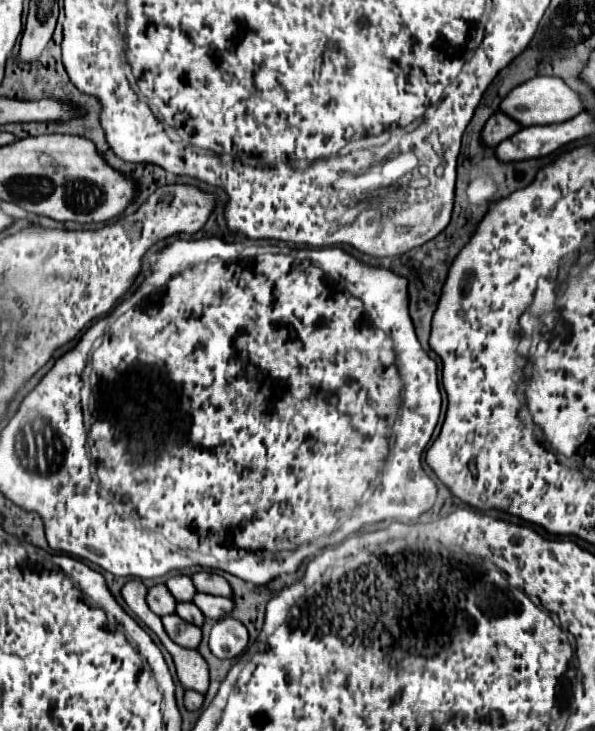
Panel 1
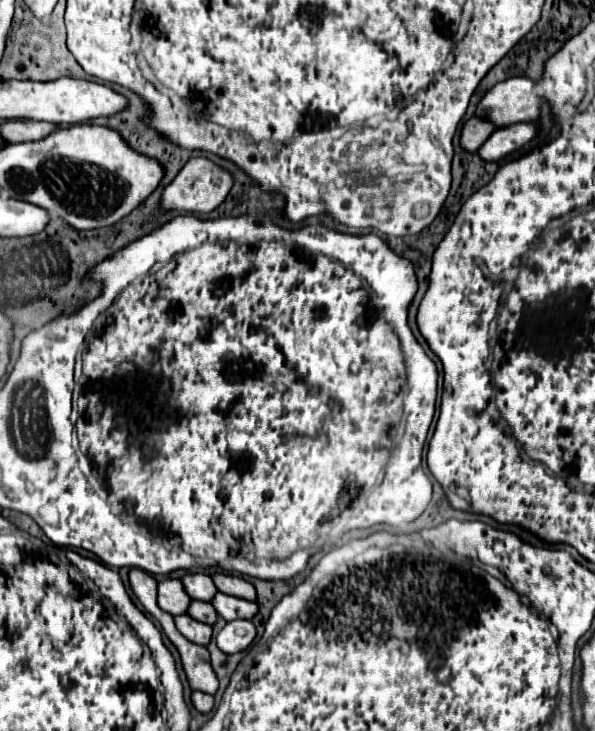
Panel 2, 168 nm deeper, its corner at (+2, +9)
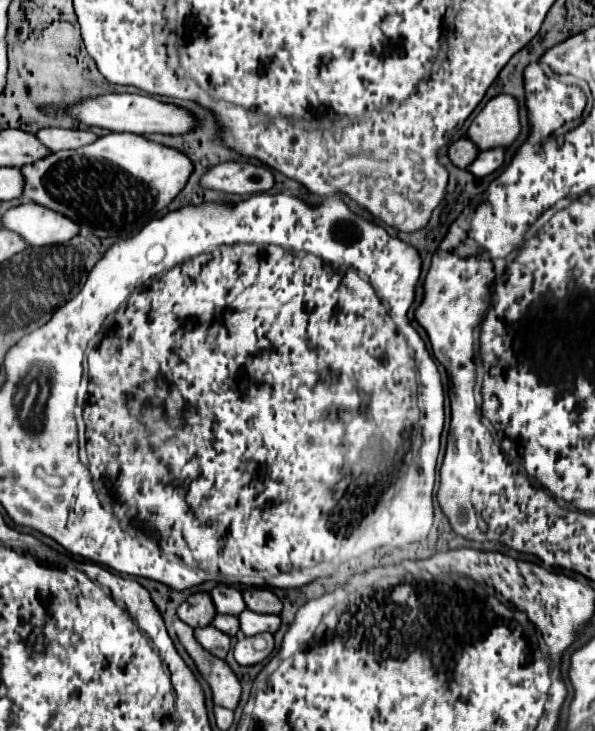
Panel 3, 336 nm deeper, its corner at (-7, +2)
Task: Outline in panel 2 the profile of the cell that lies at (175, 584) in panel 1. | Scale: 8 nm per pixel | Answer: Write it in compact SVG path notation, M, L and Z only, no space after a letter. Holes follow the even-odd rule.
M189 573L181 581L183 581L187 593L199 601L213 601L213 597L217 593L217 587L213 585L213 579L207 573Z

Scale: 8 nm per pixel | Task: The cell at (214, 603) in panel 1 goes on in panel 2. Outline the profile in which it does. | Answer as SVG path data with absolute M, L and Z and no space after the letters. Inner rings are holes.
M217 593L211 603L213 603L213 607L217 609L217 613L225 621L253 619L257 615L257 611L259 611L257 603L245 601L245 599L239 599L239 597L231 597L231 595L225 595L225 593Z

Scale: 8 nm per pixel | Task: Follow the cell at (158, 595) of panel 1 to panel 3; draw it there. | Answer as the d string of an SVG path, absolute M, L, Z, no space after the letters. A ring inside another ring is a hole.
M196 592L188 596L180 606L178 606L178 618L186 622L192 628L198 626L208 626L210 620L214 618L216 610L210 600L210 594L206 594L206 610L204 610L204 592Z

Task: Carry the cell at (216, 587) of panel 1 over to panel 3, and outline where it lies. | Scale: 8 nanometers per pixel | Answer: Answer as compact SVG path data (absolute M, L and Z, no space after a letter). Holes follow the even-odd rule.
M246 588L246 590L242 590L242 596L246 600L246 608L250 608L252 612L280 614L280 610L282 610L280 598L268 588Z

